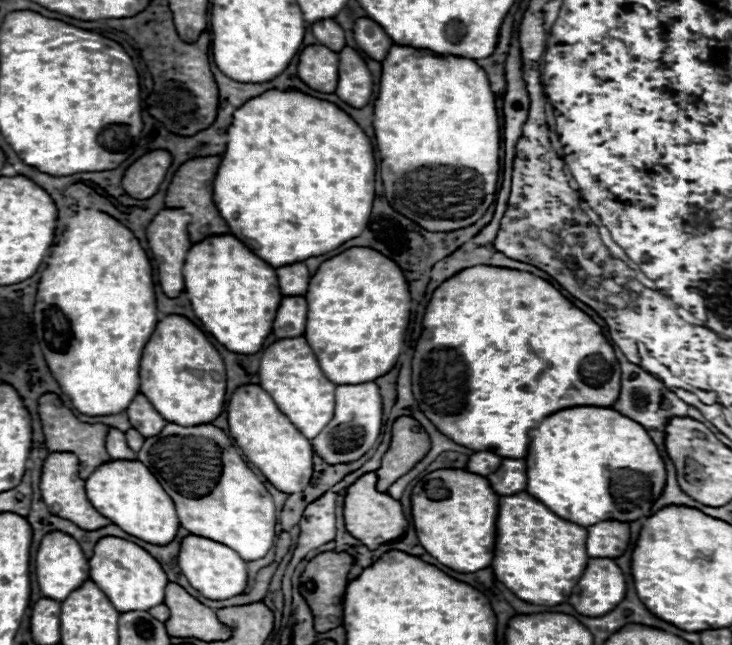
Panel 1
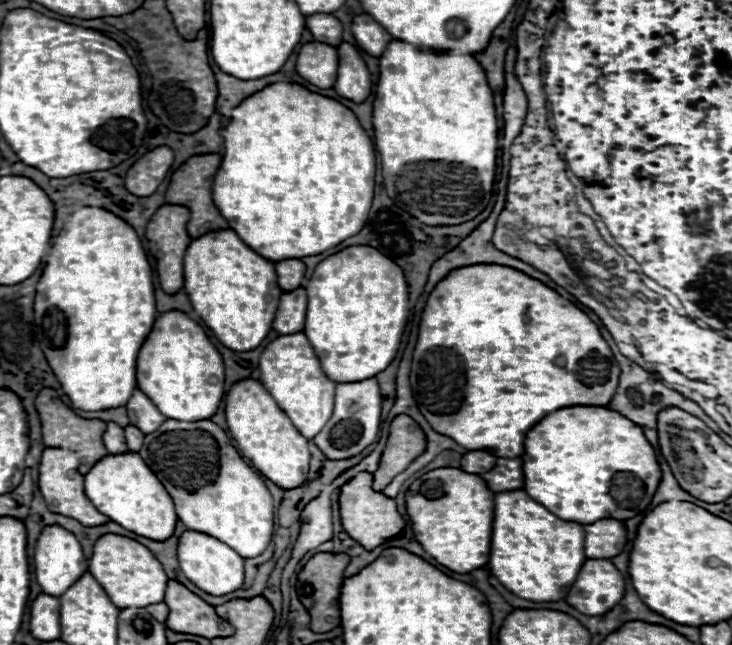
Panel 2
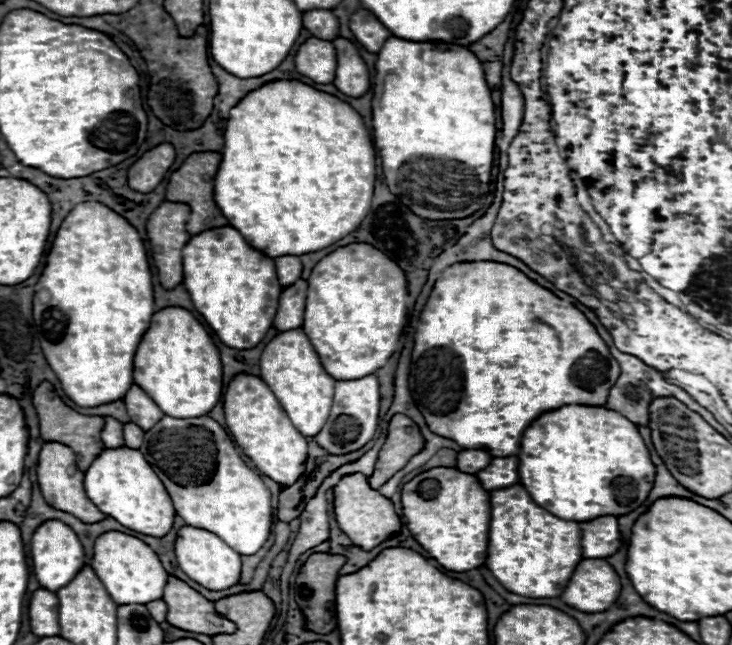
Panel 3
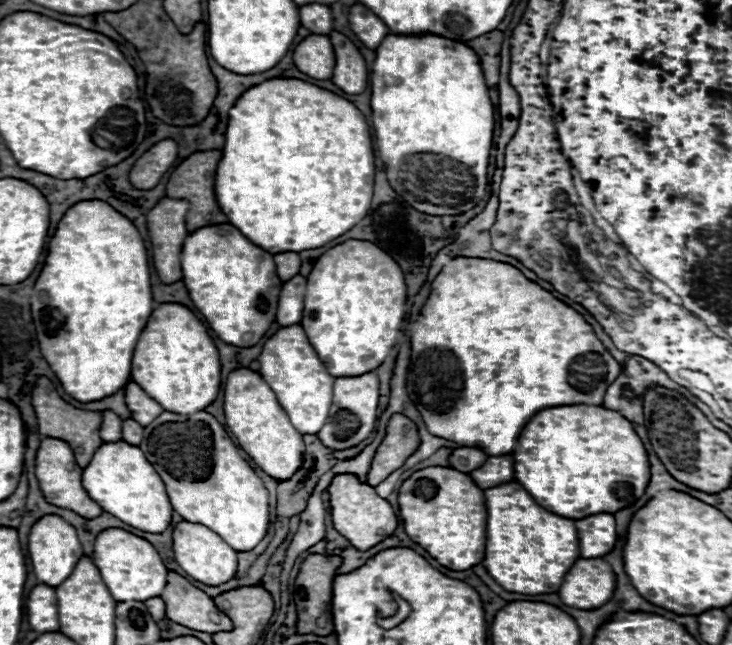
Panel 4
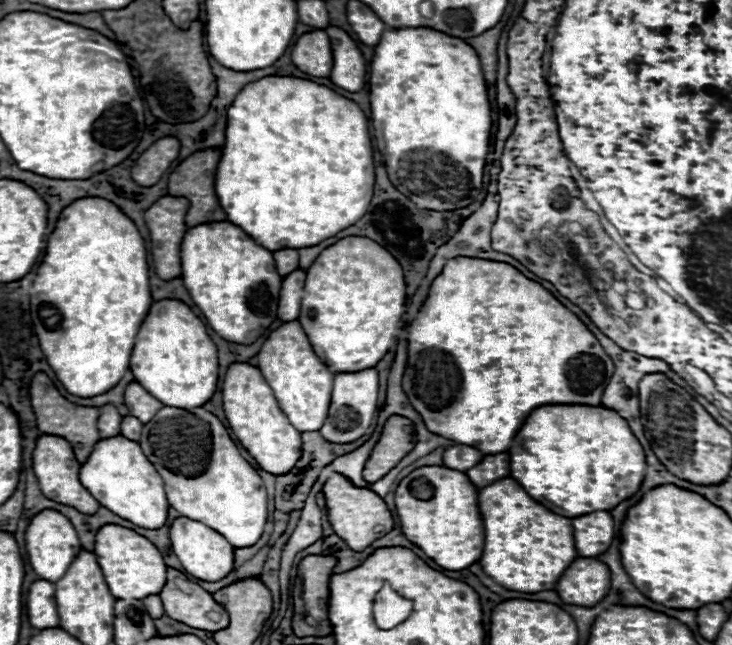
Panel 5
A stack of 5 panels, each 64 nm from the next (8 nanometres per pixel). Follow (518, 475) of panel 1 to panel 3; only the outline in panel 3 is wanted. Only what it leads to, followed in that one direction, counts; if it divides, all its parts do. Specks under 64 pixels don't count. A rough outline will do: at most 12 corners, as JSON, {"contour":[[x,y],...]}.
{"contour":[[494,458],[476,474],[486,490],[520,484],[518,458]]}

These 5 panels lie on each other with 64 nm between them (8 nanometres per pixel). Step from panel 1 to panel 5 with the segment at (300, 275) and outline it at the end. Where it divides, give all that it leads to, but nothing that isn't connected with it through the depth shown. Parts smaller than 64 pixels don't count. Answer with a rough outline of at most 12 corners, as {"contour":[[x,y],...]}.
{"contour":[[298,250],[274,252],[278,274],[284,278],[298,268]]}

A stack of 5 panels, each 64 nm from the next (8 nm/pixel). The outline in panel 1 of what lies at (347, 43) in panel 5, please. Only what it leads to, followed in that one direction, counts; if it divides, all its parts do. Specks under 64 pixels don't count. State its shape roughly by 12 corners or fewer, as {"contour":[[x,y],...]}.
{"contour":[[356,50],[338,56],[336,96],[352,108],[372,98],[372,74]]}

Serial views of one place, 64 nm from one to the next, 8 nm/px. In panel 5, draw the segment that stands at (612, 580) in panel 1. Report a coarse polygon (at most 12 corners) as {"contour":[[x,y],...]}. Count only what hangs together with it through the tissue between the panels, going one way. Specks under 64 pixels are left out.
{"contour":[[580,556],[560,576],[566,604],[590,608],[610,590],[610,568]]}

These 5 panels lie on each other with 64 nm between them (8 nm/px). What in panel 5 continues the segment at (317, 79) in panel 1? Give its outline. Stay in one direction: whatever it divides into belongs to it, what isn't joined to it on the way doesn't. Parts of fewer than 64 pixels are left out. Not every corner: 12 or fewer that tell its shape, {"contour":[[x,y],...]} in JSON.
{"contour":[[328,34],[300,36],[292,62],[310,76],[328,78],[334,64]]}

